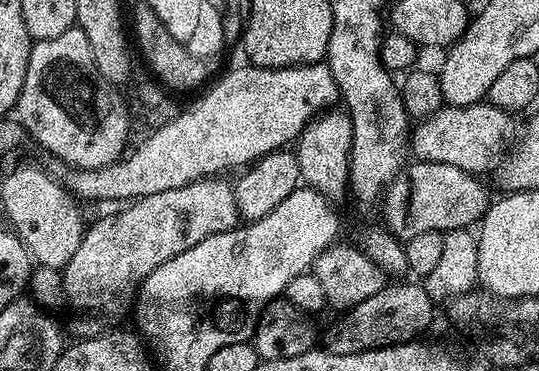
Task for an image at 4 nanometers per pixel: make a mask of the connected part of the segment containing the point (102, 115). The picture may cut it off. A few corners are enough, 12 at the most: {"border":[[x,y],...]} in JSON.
{"border":[[76,26],[32,43],[17,120],[56,161],[104,168],[131,128]]}

